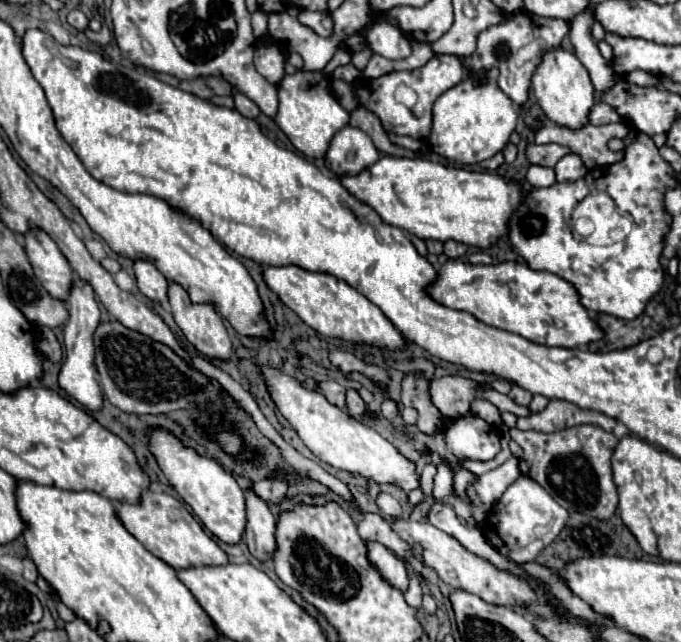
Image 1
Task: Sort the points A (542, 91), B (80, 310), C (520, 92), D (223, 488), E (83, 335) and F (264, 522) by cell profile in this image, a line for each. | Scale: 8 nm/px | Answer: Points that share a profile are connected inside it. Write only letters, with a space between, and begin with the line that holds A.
A
B E
C
D
F

